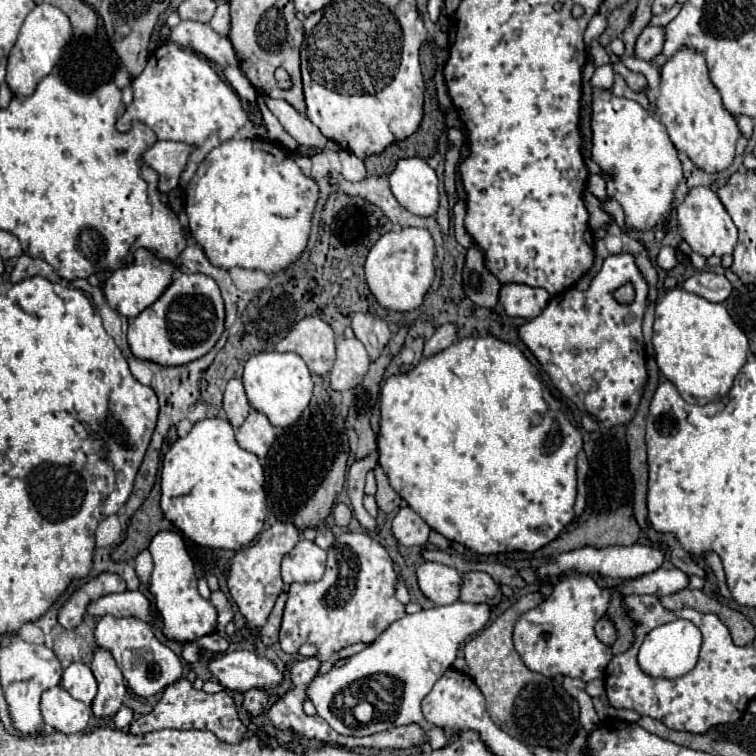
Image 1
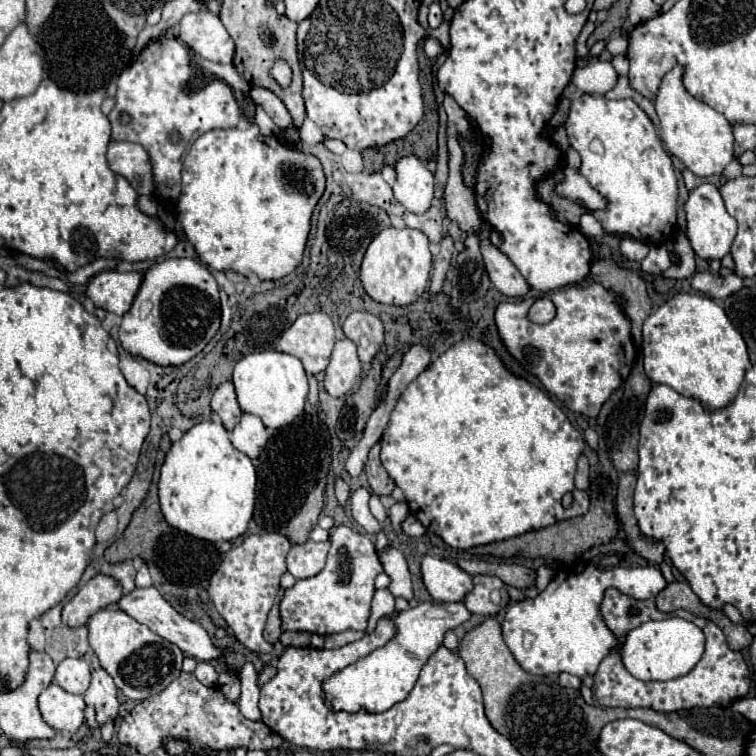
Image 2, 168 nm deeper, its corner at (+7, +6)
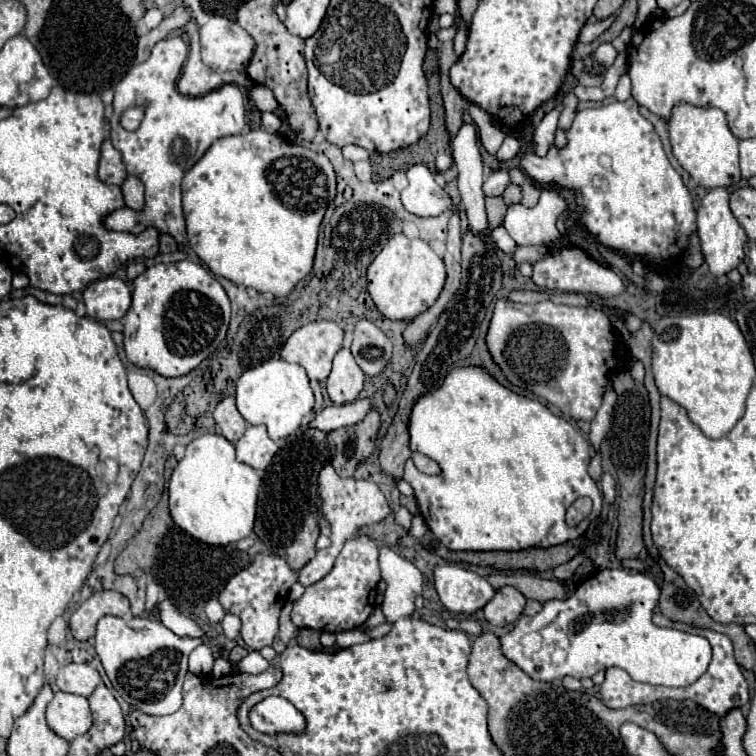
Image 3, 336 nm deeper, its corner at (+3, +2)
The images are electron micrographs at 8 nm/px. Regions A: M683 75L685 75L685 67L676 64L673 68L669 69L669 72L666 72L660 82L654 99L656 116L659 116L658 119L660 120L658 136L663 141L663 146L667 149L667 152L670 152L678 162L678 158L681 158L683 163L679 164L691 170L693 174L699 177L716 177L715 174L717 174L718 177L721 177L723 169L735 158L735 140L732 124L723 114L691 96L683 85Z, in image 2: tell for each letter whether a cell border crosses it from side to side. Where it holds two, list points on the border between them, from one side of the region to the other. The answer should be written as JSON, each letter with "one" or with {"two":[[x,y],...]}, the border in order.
{"A":"one"}

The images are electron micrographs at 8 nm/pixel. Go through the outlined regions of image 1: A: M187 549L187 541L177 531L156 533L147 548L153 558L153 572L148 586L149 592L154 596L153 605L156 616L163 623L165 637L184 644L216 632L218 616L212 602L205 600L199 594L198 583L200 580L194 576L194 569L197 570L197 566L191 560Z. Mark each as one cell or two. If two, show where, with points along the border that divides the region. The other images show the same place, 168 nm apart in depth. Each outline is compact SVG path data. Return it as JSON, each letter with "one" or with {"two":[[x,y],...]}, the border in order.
{"A":"one"}

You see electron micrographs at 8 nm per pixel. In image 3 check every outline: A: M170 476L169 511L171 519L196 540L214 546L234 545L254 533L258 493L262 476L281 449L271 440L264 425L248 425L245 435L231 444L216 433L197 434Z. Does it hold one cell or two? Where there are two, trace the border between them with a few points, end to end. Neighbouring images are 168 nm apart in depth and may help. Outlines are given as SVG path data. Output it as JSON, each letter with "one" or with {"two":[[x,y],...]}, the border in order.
{"A":{"two":[[234,444],[236,458],[250,465],[261,474]]}}

